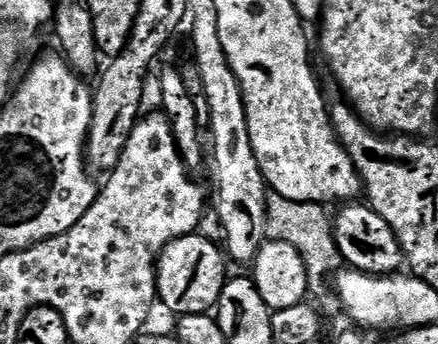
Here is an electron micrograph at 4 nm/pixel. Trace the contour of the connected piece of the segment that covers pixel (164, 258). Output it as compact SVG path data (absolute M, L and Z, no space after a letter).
M203 233L174 239L160 253L159 262L155 264L155 294L158 302L164 303L175 317L208 314L218 304L223 286L227 283L227 265L228 260L220 244L218 247L213 240L206 239Z

